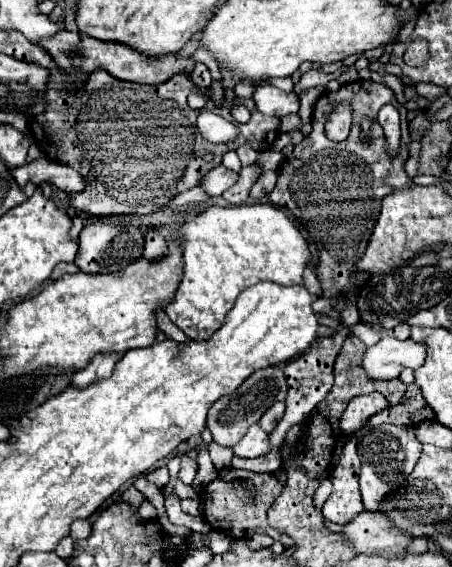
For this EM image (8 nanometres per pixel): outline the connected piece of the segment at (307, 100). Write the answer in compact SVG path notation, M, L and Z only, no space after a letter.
M316 86L314 88L304 90L299 95L300 109L299 116L301 118L301 124L294 128L291 132L301 130L303 122L310 121L313 115L314 105L317 102L318 98L324 93L324 86Z

